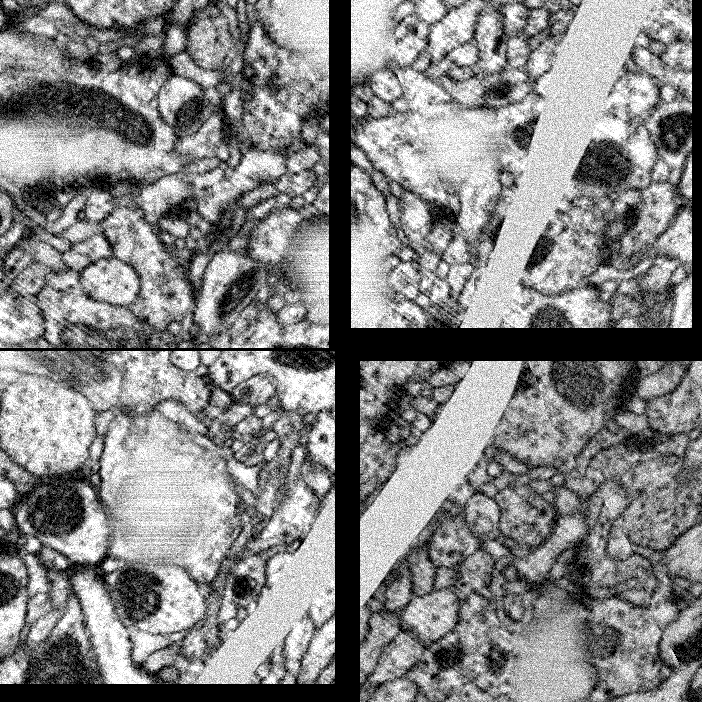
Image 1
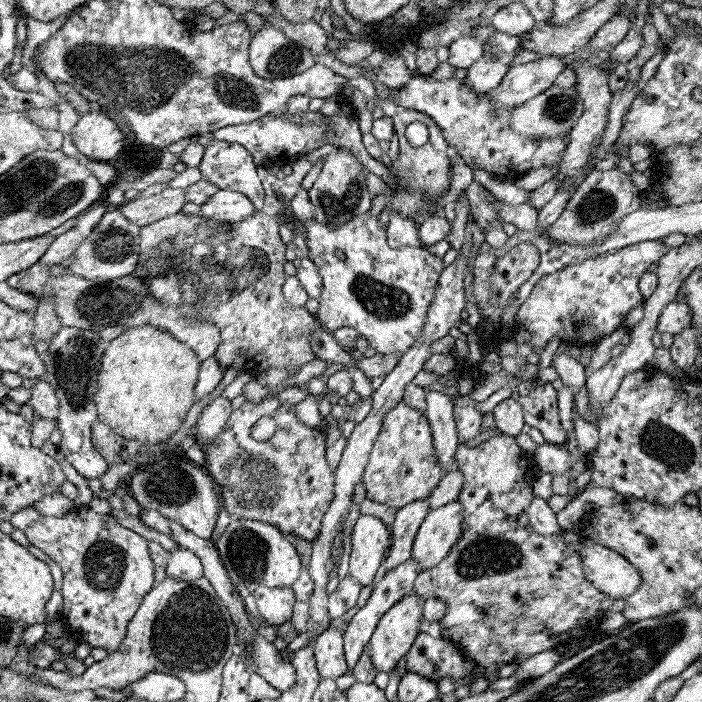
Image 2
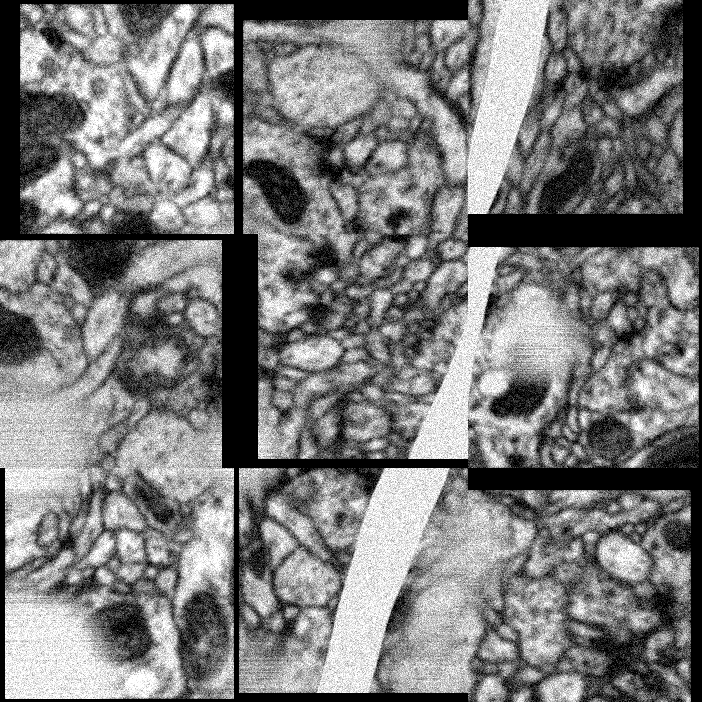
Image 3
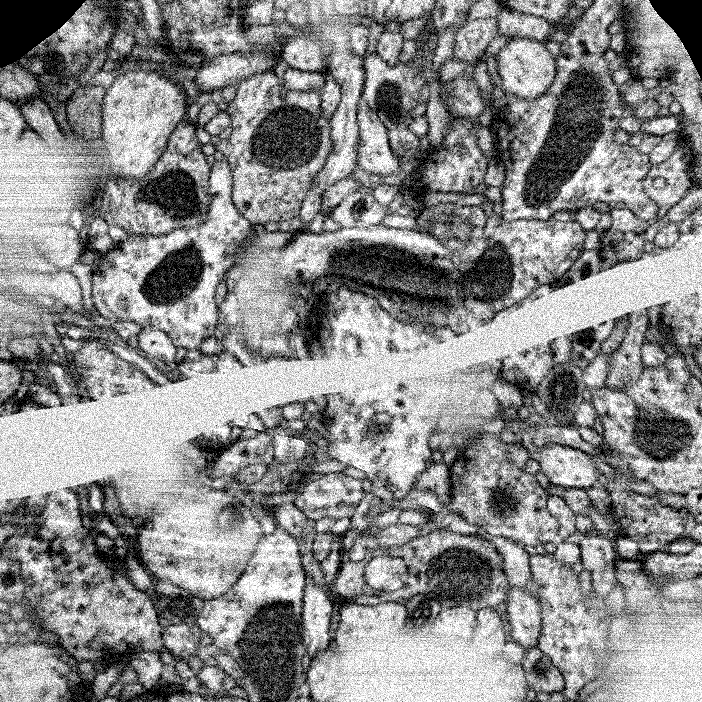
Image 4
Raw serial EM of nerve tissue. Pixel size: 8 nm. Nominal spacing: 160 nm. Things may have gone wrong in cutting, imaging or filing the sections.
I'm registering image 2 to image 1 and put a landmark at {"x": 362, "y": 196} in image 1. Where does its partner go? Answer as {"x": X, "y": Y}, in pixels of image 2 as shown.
{"x": 432, "y": 157}

